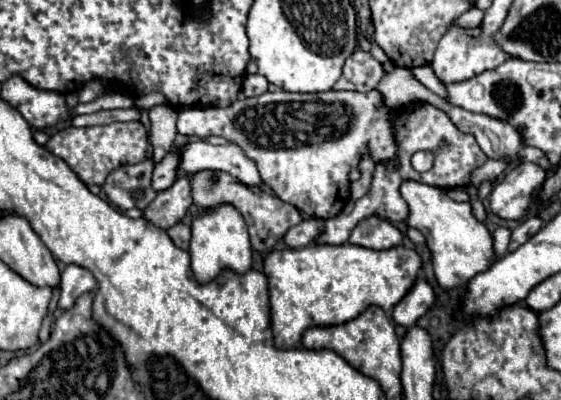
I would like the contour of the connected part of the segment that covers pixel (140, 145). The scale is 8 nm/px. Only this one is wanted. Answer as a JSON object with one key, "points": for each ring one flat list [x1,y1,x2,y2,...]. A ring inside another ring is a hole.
{"points":[[113,122,105,126,87,126,75,128,69,126,55,136,49,138,47,150,53,152,57,158,65,160,65,164,79,176,83,184,97,184,103,186,107,174,125,164,125,160,141,160,147,156,147,132,141,122]]}

